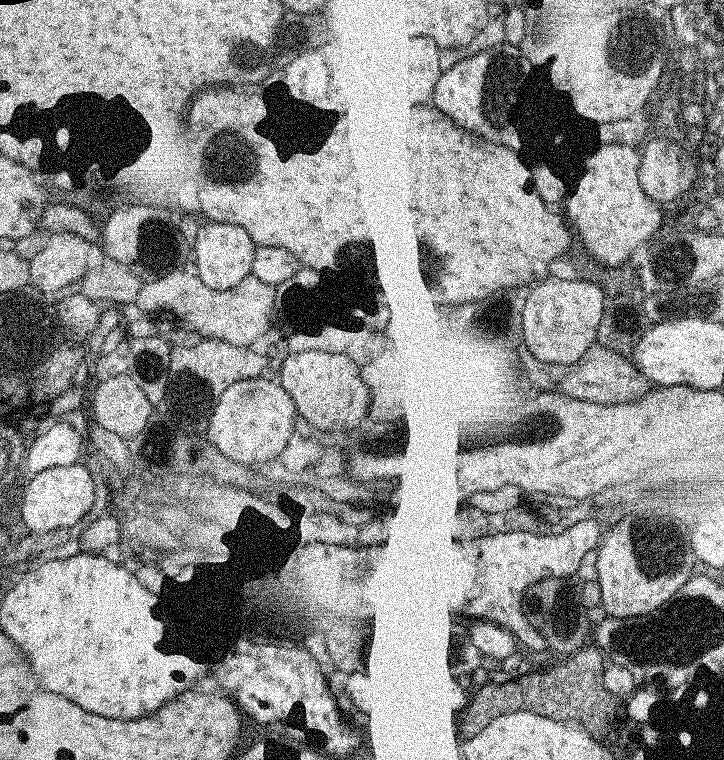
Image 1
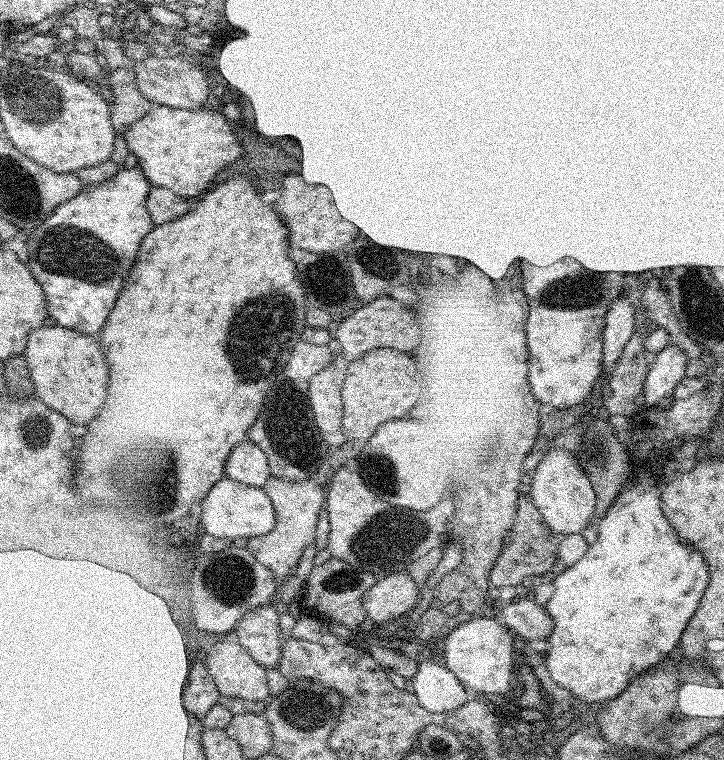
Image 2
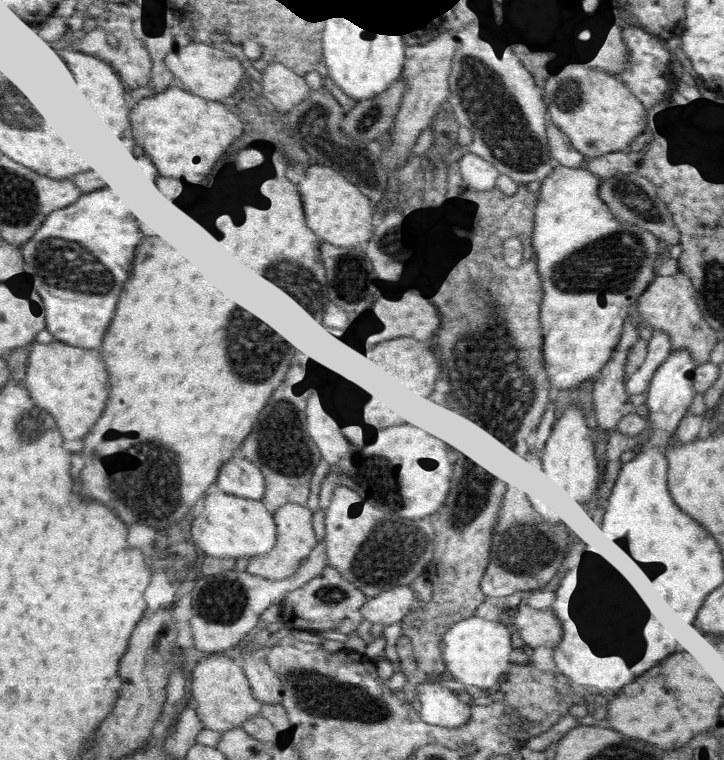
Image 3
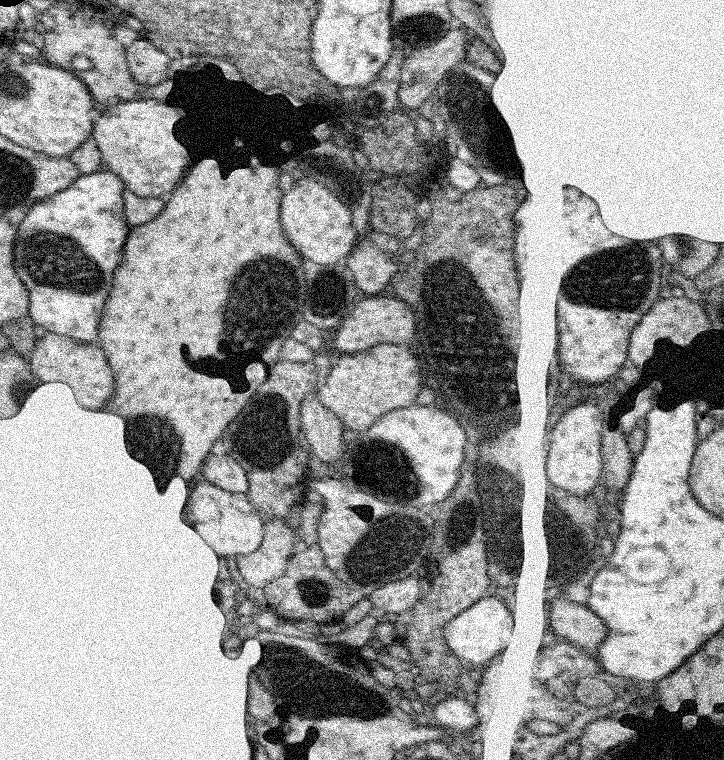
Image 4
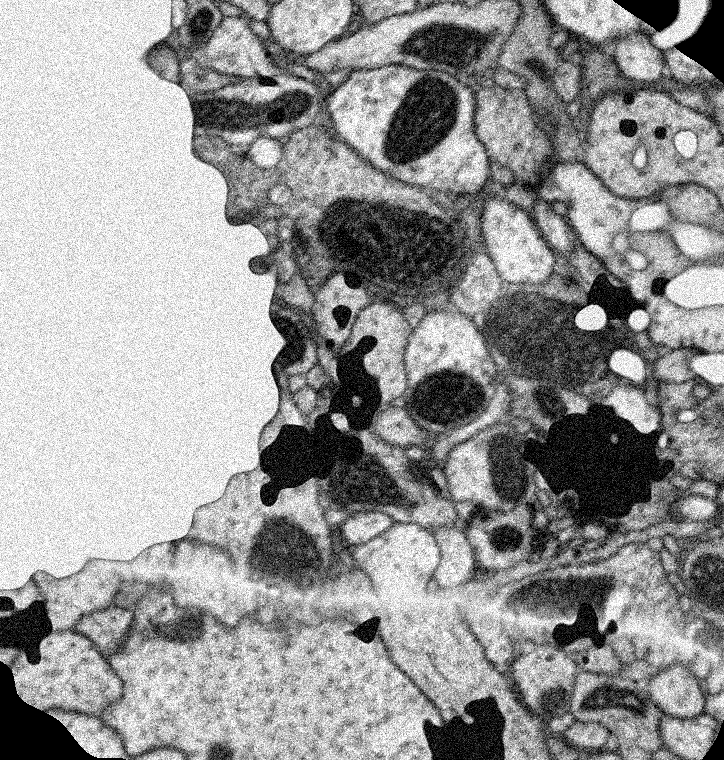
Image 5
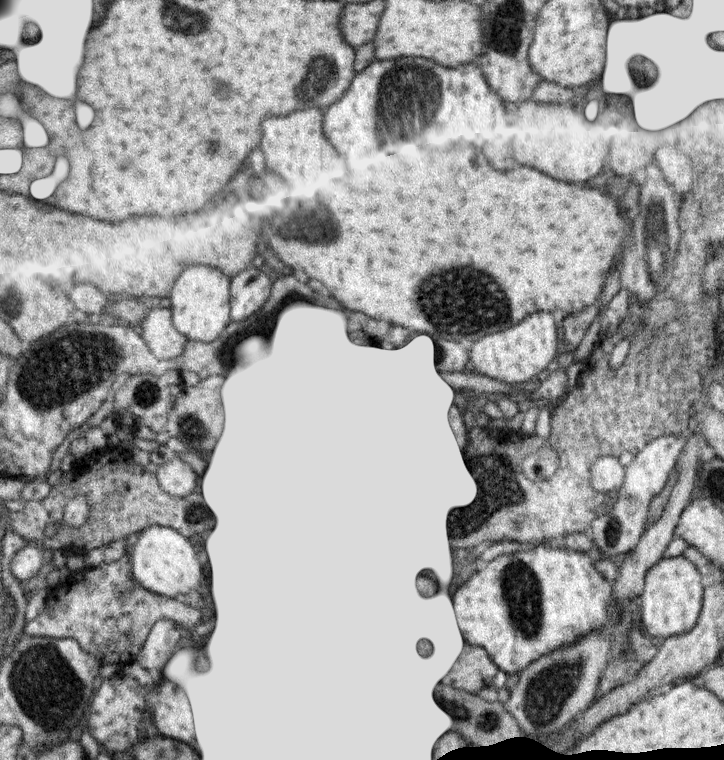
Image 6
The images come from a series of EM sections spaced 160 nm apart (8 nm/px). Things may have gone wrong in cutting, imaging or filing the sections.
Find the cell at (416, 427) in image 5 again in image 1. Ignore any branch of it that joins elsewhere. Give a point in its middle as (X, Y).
(356, 342)

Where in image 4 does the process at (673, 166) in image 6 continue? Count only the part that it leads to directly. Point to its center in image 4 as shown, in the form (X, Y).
(149, 65)

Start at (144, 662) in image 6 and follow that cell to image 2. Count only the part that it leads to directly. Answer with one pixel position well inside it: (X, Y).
(533, 623)

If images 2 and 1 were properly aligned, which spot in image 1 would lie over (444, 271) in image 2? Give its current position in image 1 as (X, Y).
(498, 458)

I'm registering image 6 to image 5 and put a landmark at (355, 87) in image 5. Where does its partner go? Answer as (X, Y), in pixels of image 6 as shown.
(588, 574)

